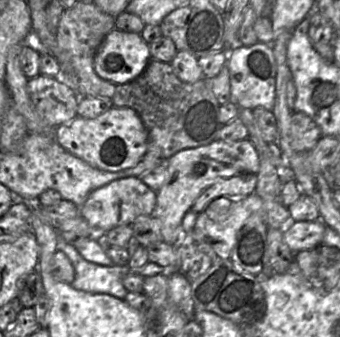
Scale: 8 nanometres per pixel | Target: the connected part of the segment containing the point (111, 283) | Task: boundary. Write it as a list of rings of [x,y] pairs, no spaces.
[[[58,232],[57,250],[64,252],[73,265],[75,278],[71,283],[77,290],[89,293],[108,294],[124,299],[128,291],[122,281],[126,275],[132,273],[127,265],[102,266],[84,259],[74,245],[66,242]]]

